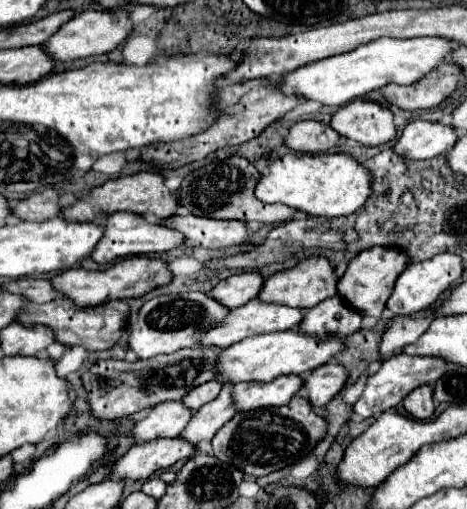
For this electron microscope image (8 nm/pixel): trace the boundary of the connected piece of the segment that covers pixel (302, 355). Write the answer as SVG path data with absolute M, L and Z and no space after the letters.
M297 329L247 337L247 339L239 341L219 353L215 381L223 383L223 385L225 383L235 385L241 381L269 383L281 375L303 375L303 373L327 363L333 355L341 353L341 349L343 349L341 339L327 337L323 341L315 341L315 337L303 337L303 333L299 333Z

